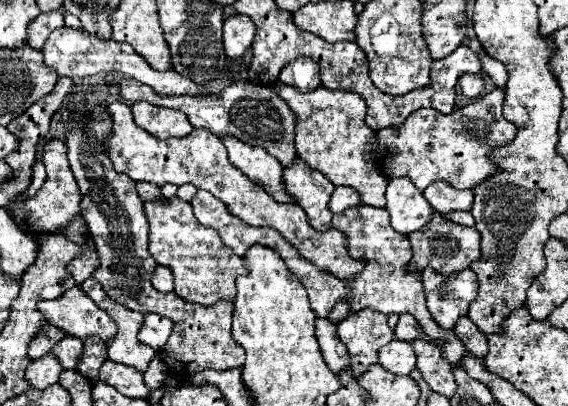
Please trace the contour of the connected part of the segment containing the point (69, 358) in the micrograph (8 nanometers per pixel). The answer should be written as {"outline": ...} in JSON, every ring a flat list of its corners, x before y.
{"outline":[[65,335,65,339,59,341,55,345,55,351,51,351,51,353,55,355,55,359,59,359,63,369,75,369,79,363,81,351,83,351,83,341,75,339,71,335]]}

